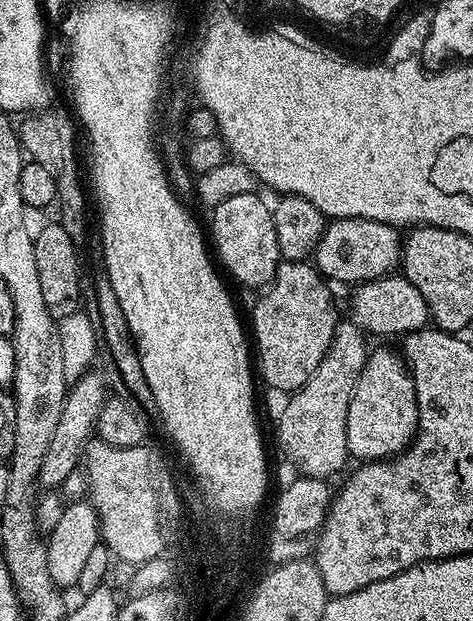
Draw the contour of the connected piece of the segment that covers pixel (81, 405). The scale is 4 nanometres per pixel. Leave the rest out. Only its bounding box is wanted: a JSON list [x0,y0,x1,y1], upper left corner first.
[38,370,109,489]

